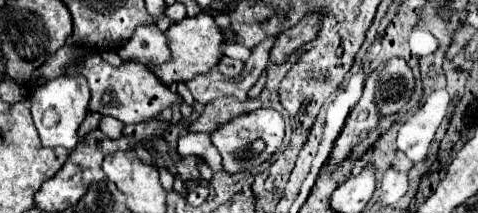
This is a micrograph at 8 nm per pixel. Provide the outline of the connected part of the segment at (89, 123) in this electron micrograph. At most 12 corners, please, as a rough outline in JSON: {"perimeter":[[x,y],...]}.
{"perimeter":[[88,113],[78,135],[84,137],[98,127],[102,115]]}

